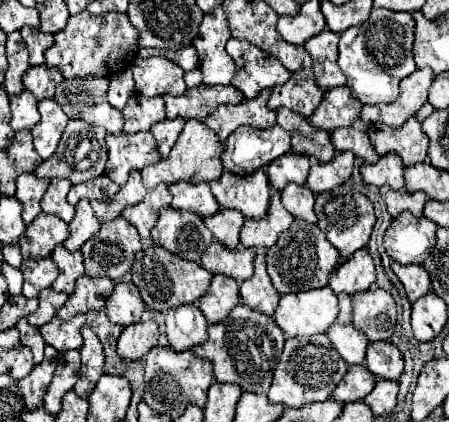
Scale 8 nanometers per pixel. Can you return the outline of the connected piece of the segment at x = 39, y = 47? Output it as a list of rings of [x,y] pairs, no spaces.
[[[22,27],[20,33],[22,33],[22,39],[30,51],[30,65],[42,65],[44,63],[44,51],[48,47],[52,47],[54,37],[42,33],[36,27]]]

